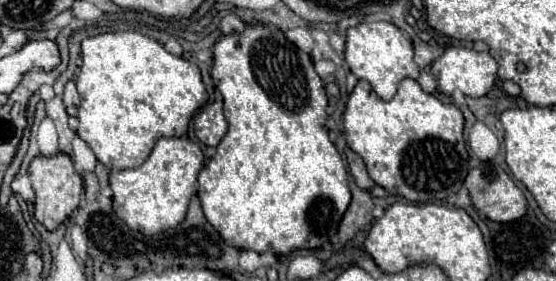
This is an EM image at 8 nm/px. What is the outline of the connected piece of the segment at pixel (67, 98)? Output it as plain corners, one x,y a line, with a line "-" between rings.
70,81
66,85
66,91
64,91
64,107
66,107
66,111
68,111
70,117
74,117
78,113
78,105
80,105
80,95
76,91
74,81

